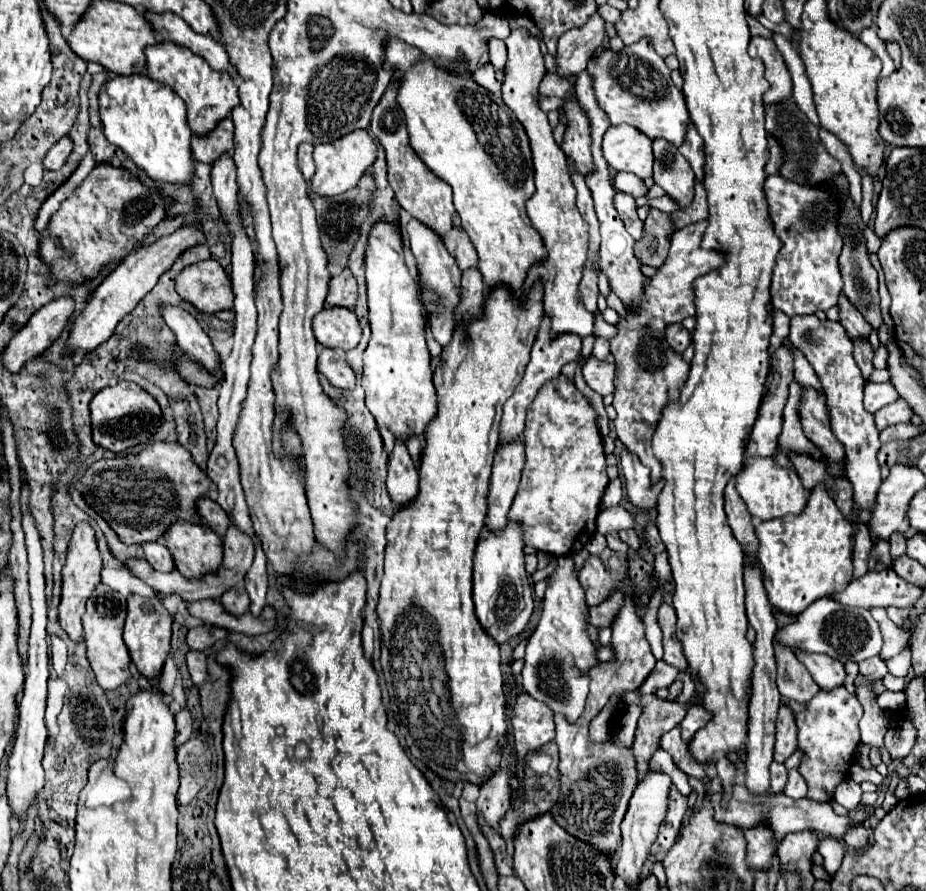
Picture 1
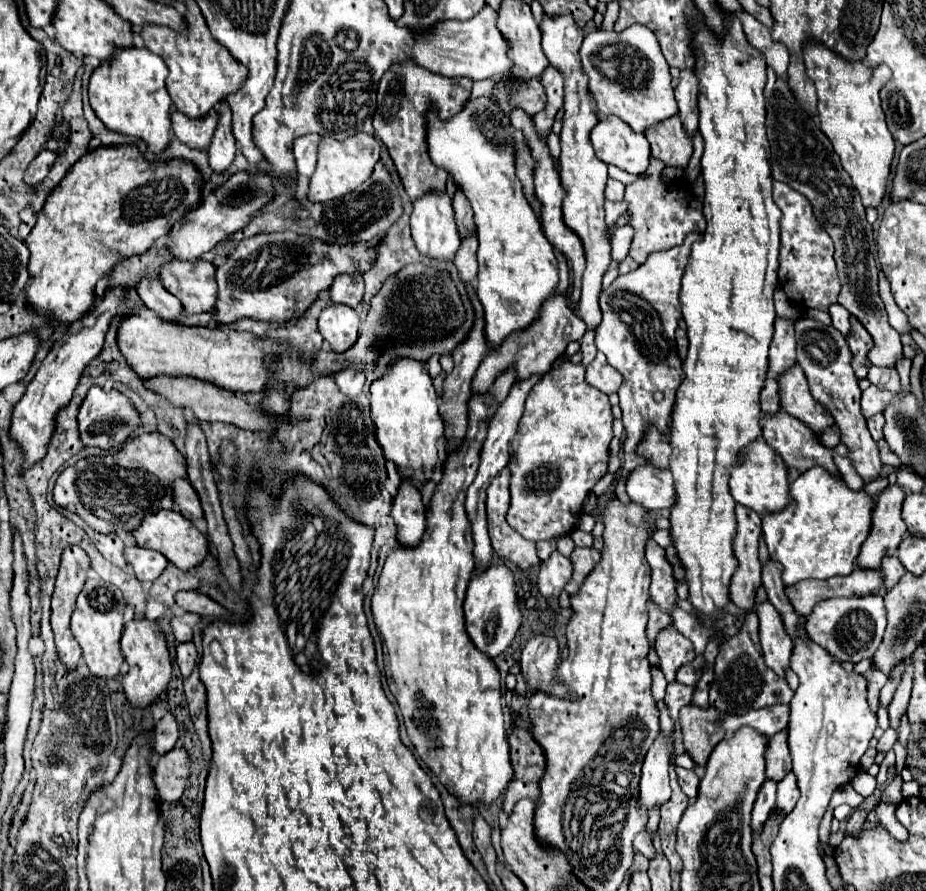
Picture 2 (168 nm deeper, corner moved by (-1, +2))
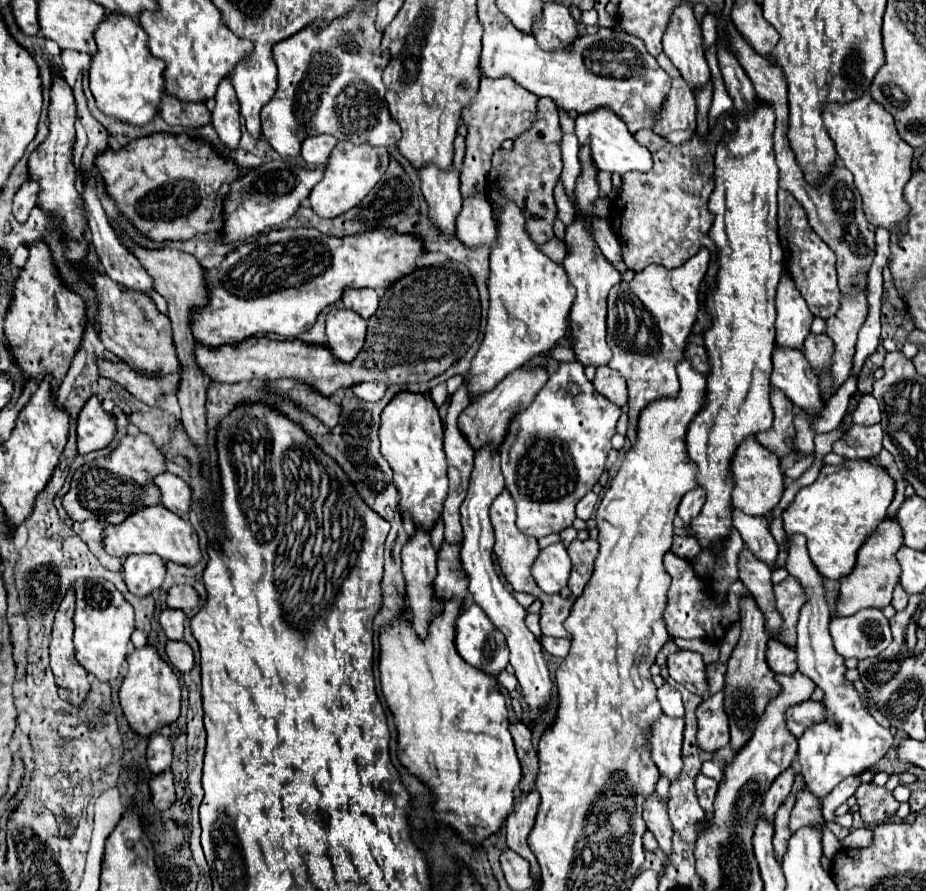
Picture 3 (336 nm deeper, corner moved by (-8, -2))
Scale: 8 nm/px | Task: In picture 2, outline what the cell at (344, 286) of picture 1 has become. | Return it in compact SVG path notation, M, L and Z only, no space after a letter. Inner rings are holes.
M356 272L336 276L334 284L330 286L332 302L346 304L350 308L356 308L362 302L362 294L364 294L364 282L362 276Z

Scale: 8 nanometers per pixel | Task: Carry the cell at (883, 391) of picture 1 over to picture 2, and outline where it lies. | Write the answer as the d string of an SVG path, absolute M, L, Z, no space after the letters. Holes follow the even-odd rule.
M874 384L868 386L868 388L862 392L862 400L860 400L864 418L870 418L870 416L882 412L890 402L892 402L892 394L890 394L888 390L880 390L880 388L874 386Z

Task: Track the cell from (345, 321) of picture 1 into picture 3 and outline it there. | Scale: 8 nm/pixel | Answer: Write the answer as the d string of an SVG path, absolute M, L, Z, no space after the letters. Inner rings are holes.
M331 308L327 314L327 346L341 362L351 362L359 354L365 330L367 322L347 308Z

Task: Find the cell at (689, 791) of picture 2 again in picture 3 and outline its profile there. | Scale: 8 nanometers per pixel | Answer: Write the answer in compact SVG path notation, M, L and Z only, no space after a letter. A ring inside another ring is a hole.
M699 774L697 782L695 782L695 788L697 788L697 798L701 802L701 808L705 810L707 818L709 818L713 814L713 800L715 800L719 784L713 778L707 778L707 776Z

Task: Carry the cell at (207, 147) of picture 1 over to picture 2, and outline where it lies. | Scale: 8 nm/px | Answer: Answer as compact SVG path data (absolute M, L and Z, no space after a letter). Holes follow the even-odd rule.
M174 110L174 136L190 148L206 150L212 142L216 128L218 128L216 110L210 110L210 114L206 114L206 118L198 118L198 120L188 120L184 114L178 114Z

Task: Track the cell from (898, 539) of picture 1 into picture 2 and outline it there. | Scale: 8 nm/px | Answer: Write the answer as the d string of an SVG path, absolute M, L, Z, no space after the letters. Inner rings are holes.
M886 556L886 558L882 560L882 572L884 572L884 576L886 576L886 588L890 590L890 588L902 578L902 574L904 574L906 570L904 570L902 562L900 562L896 556Z

